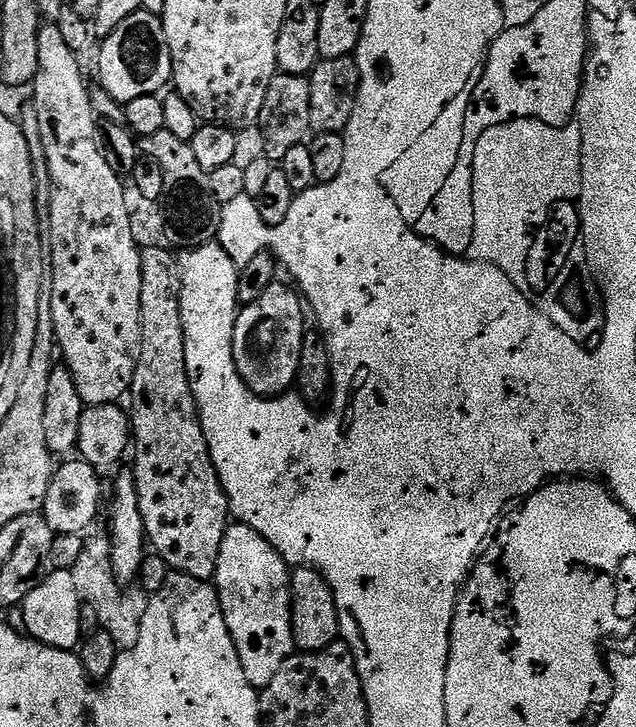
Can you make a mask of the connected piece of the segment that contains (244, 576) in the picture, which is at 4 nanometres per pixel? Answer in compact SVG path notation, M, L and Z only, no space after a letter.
M232 522L222 538L214 585L242 670L256 689L263 690L294 652L290 566L258 530Z

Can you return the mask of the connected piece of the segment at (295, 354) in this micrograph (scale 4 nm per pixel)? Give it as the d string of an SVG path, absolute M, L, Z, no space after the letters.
M283 282L271 284L266 290L266 294L262 294L262 298L258 298L253 304L243 305L239 309L236 318L236 325L234 326L235 372L241 376L244 385L256 396L265 398L283 397L283 392L288 387L291 389L296 382L298 362L300 361L306 335L306 329L304 329L304 312L306 316L306 308L301 297L291 287L289 288Z

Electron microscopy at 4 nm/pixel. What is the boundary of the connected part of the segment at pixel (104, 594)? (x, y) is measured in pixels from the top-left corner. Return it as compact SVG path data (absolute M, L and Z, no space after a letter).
M92 535L85 537L83 552L70 570L70 574L81 605L90 606L94 610L99 622L97 625L111 634L111 640L115 642L119 653L129 652L137 645L150 594L149 591L132 586L127 589L128 595L124 596L125 589L117 582L113 573L109 537Z

